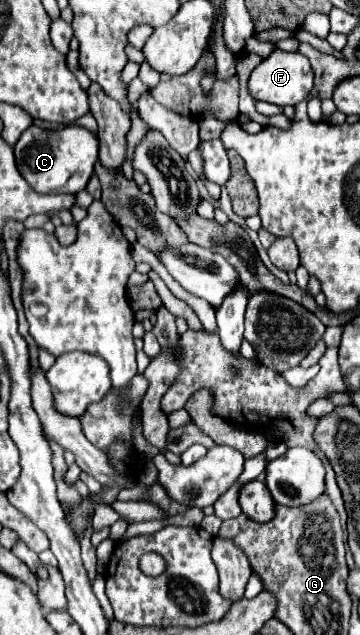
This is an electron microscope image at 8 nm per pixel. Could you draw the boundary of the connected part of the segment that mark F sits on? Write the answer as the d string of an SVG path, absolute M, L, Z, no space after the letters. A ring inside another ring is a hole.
M274 49L250 75L248 79L248 91L256 101L266 101L278 107L286 105L298 105L300 101L306 101L312 91L312 67L310 61L300 53L286 53L280 49Z

